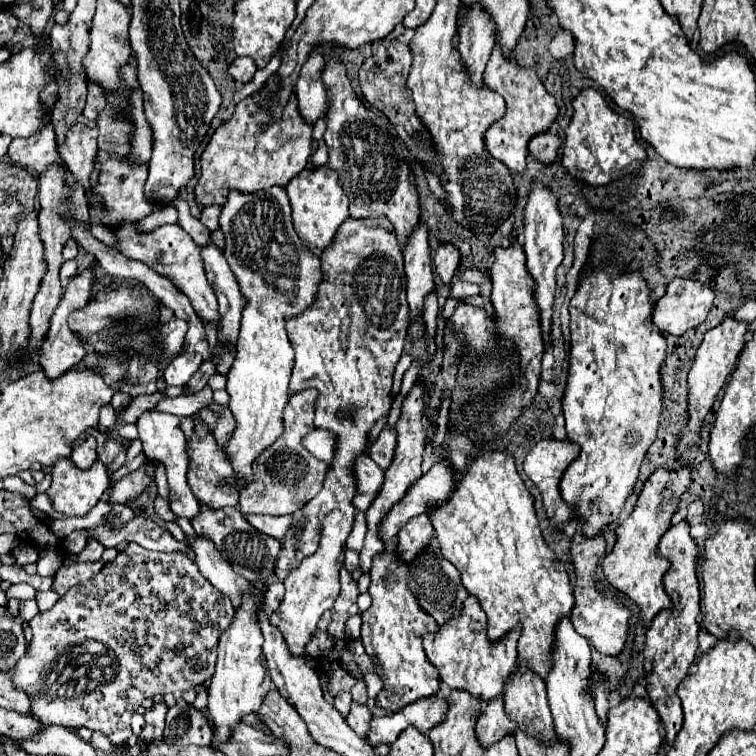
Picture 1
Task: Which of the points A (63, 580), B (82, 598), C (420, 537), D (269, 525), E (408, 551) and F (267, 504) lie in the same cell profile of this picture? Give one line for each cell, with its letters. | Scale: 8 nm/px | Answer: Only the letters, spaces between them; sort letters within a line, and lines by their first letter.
A
B
C E
D
F

